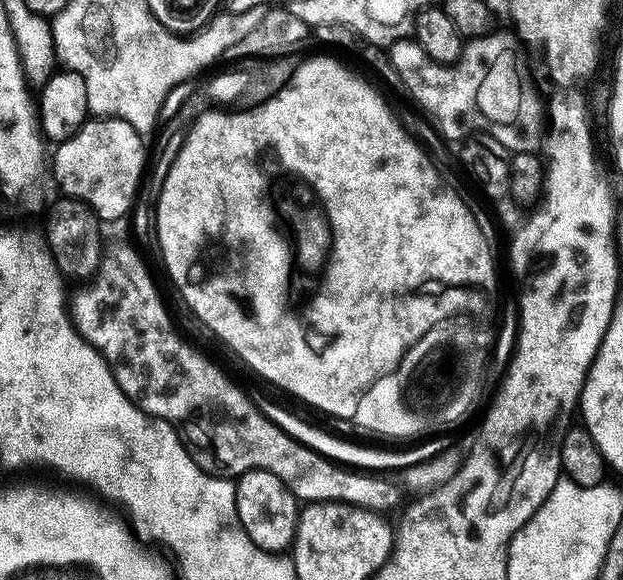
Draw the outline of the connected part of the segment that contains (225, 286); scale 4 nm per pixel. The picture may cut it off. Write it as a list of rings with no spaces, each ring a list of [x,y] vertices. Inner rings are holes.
[[[317,54],[314,58],[298,61],[295,74],[288,84],[280,88],[274,95],[264,102],[251,105],[250,110],[233,110],[228,114],[225,108],[213,108],[202,112],[190,127],[182,145],[181,151],[171,164],[170,171],[162,182],[162,190],[157,200],[157,241],[156,249],[161,249],[161,258],[165,261],[165,270],[171,281],[177,285],[183,301],[189,305],[189,310],[214,334],[222,338],[255,373],[266,378],[273,386],[294,394],[301,402],[314,406],[321,414],[348,414],[351,407],[357,403],[357,398],[365,391],[365,386],[377,378],[377,374],[385,374],[397,358],[401,358],[401,350],[434,322],[451,309],[451,301],[458,297],[458,288],[466,286],[468,282],[482,282],[489,290],[499,290],[497,270],[493,267],[491,243],[483,236],[477,223],[476,213],[457,194],[452,194],[445,187],[439,171],[433,167],[431,159],[425,155],[425,150],[409,138],[407,131],[401,127],[399,119],[393,115],[393,110],[381,99],[381,94],[365,78],[360,78],[353,70],[348,70],[337,58],[328,58],[325,54]],[[265,146],[277,146],[277,154],[293,166],[293,170],[301,170],[321,194],[325,194],[325,202],[329,202],[329,214],[333,214],[333,226],[337,226],[337,238],[333,241],[333,266],[329,266],[329,278],[325,278],[325,290],[317,294],[317,302],[297,318],[297,314],[289,314],[285,310],[285,272],[268,274],[269,266],[265,262],[257,262],[257,258],[290,257],[287,252],[287,242],[273,234],[273,214],[269,214],[269,206],[265,206],[265,198],[261,198],[261,178],[257,178],[257,154],[265,150]]]

